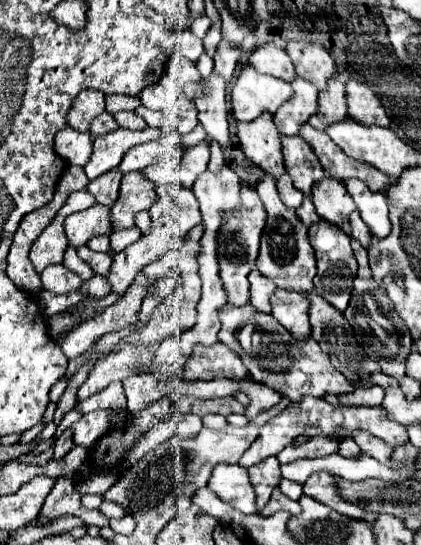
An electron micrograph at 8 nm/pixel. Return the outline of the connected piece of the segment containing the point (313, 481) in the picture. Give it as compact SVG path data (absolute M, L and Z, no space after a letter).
M315 471L311 473L311 477L303 483L303 493L321 501L323 505L329 505L331 509L347 515L347 517L353 517L353 519L369 519L369 521L375 521L379 513L363 513L357 505L351 505L347 503L341 495L339 495L339 487L335 485L335 479L337 475L329 473L329 471Z

